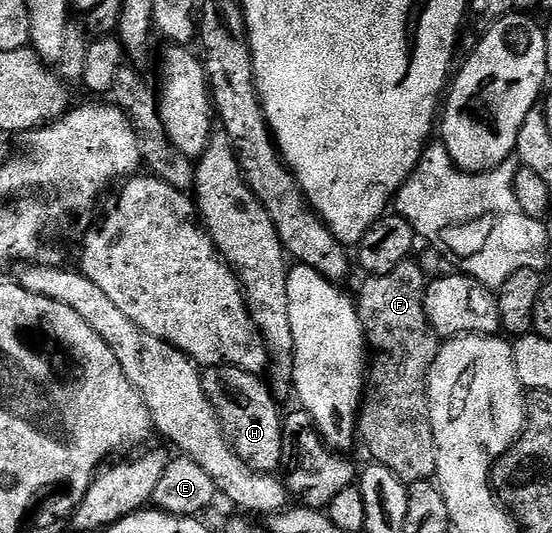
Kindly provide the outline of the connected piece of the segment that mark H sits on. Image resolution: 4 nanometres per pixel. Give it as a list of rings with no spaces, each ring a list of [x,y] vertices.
[[[211,366],[202,373],[201,383],[203,392],[207,392],[207,400],[211,400],[219,416],[229,447],[258,474],[273,474],[280,471],[283,466],[281,460],[283,456],[283,428],[281,427],[283,410],[277,407],[278,399],[267,385],[266,379],[234,366]]]

